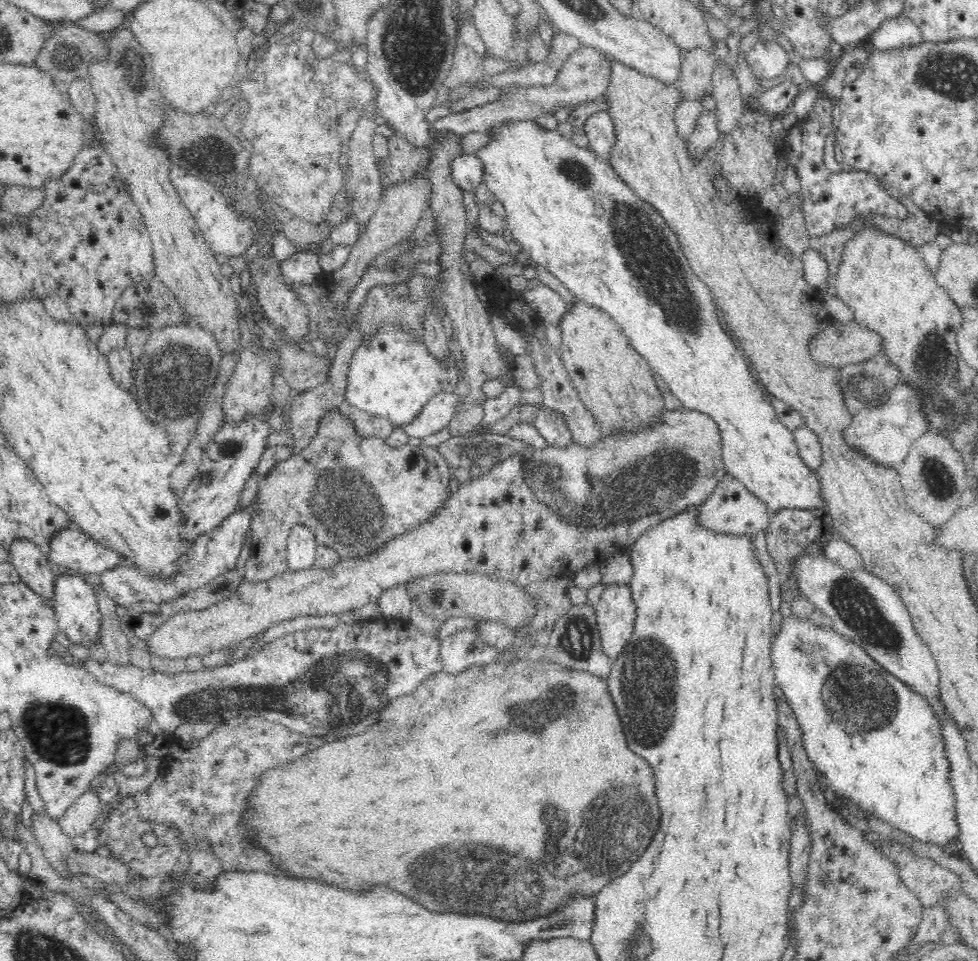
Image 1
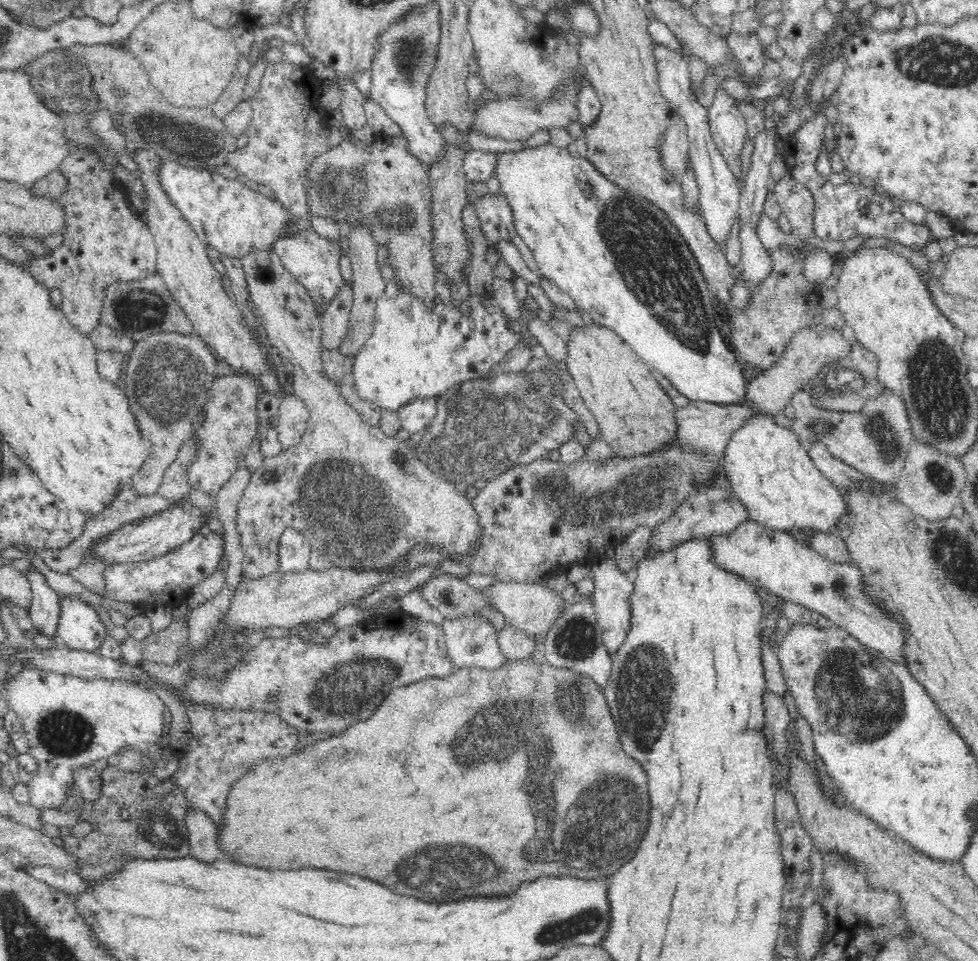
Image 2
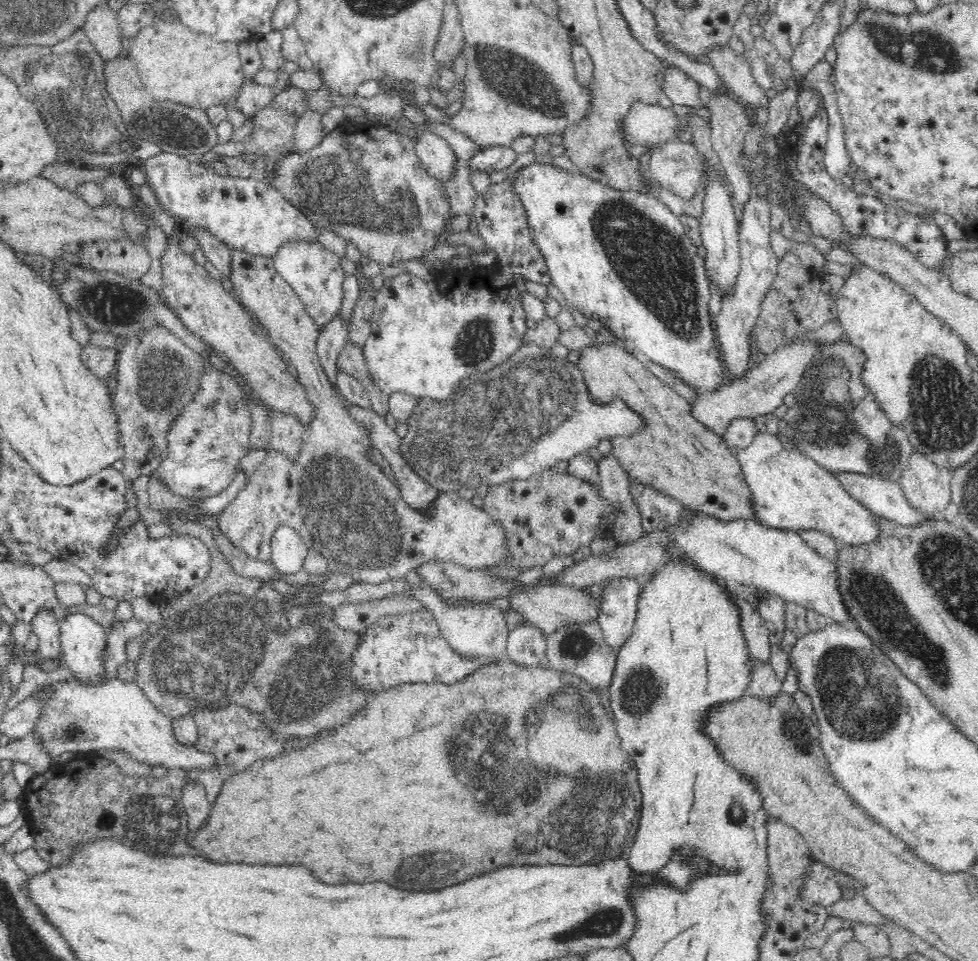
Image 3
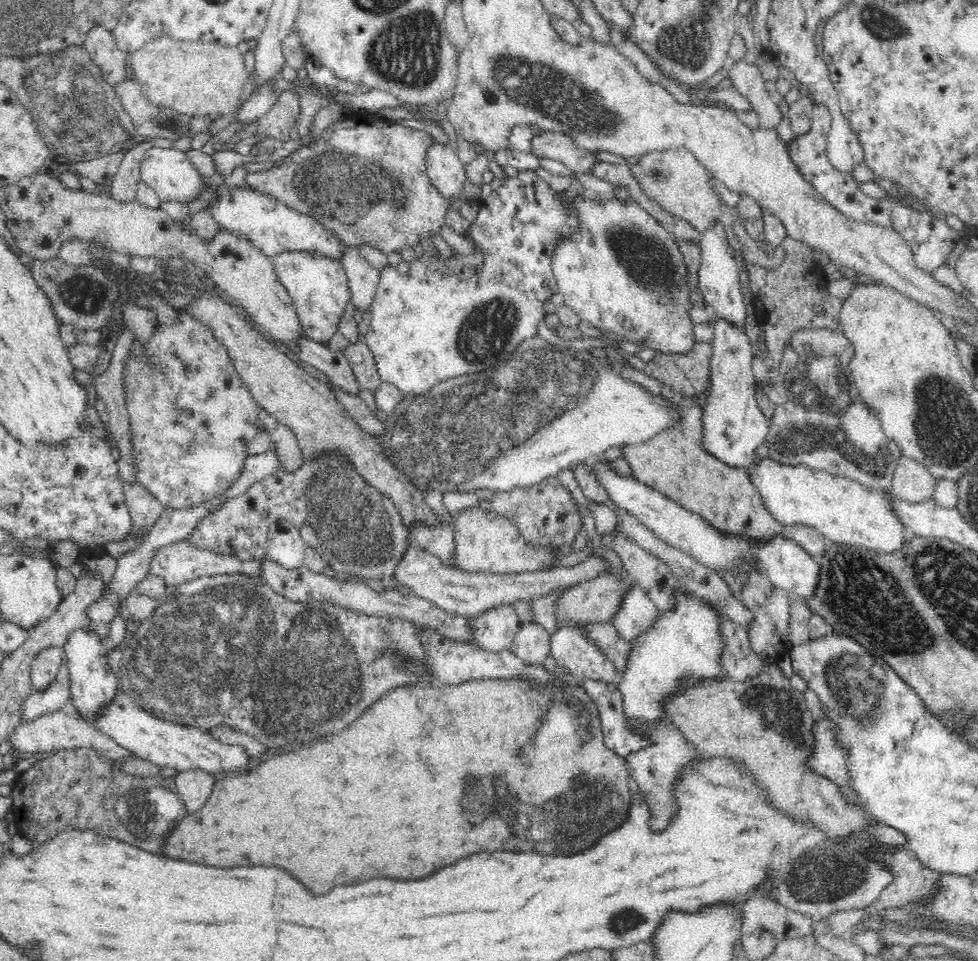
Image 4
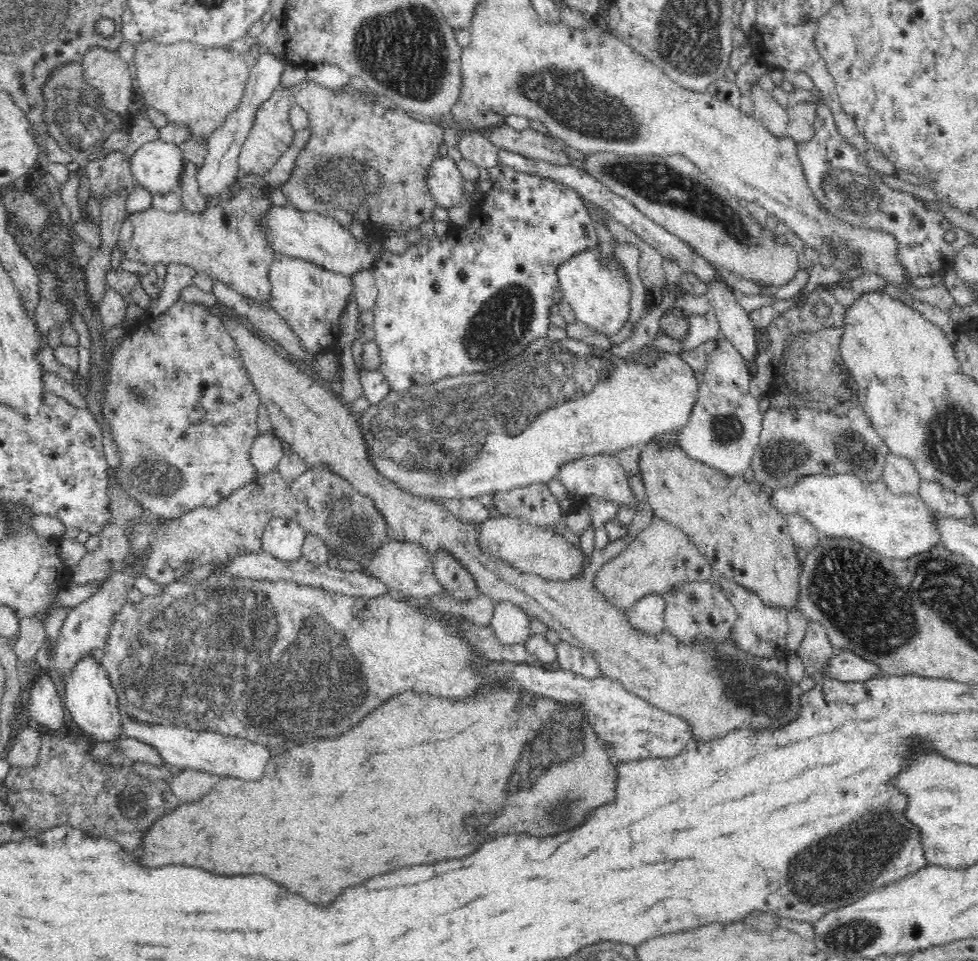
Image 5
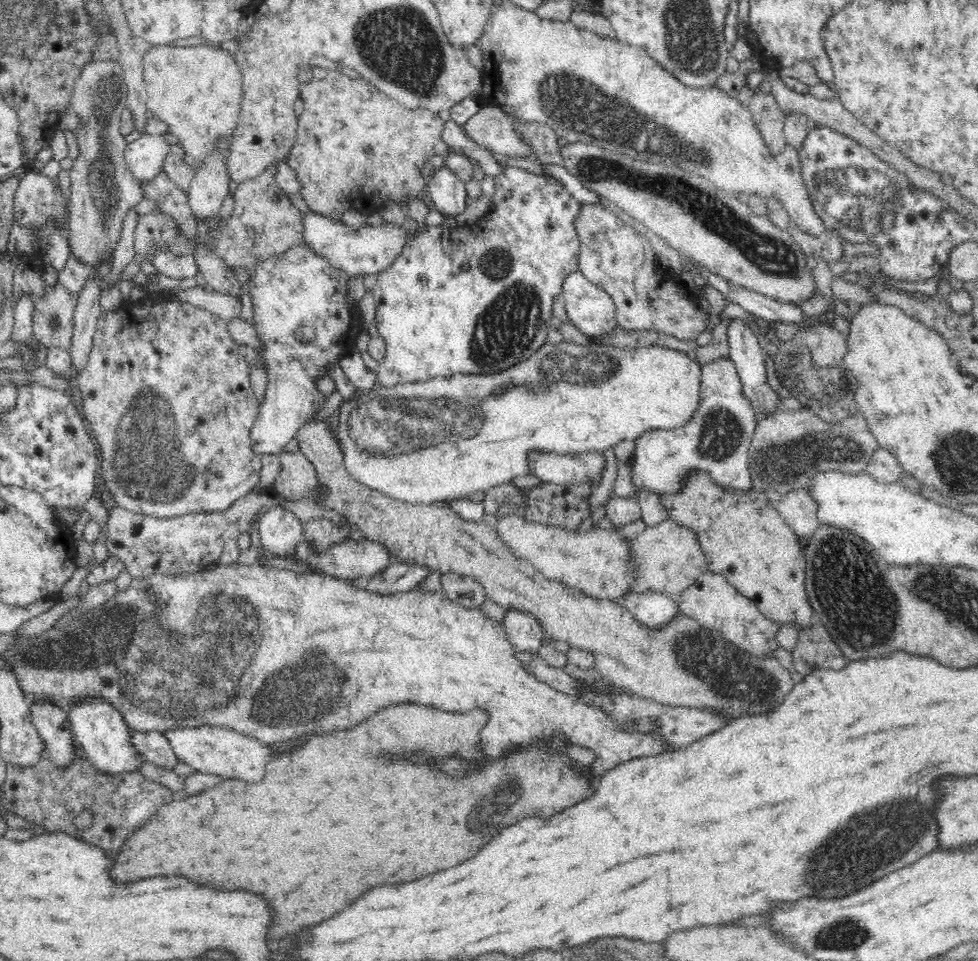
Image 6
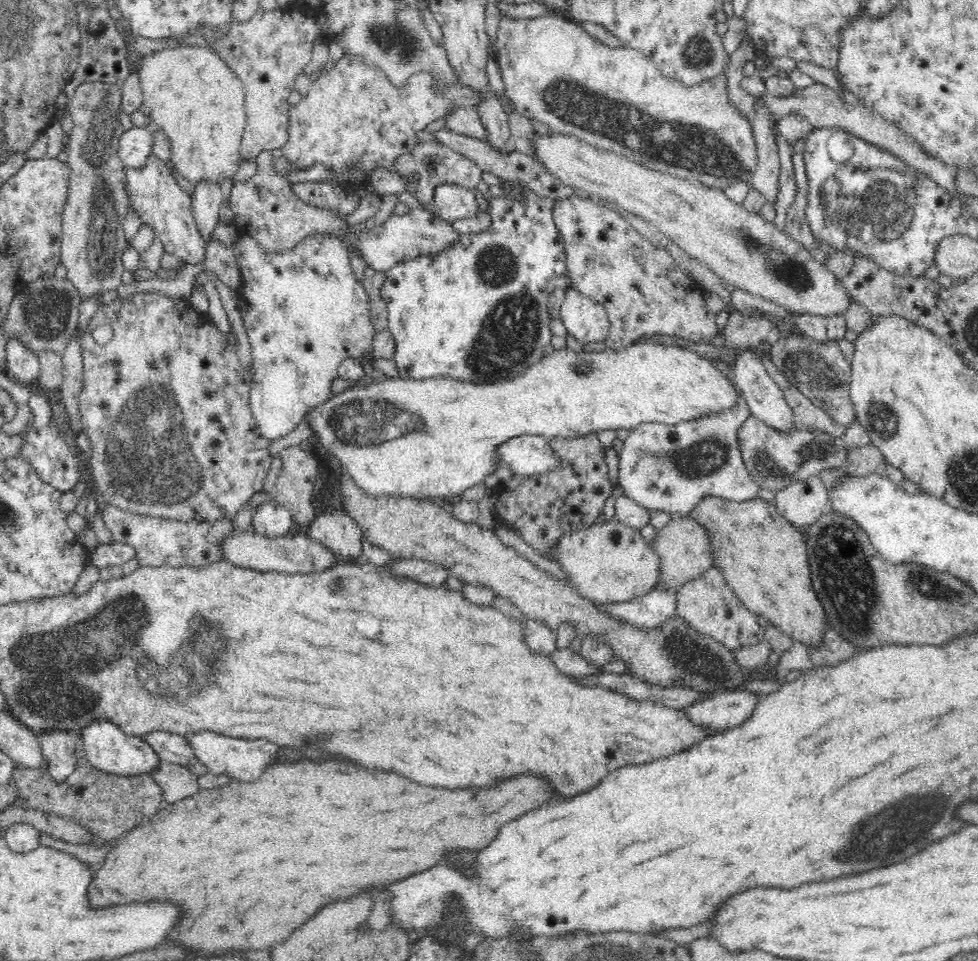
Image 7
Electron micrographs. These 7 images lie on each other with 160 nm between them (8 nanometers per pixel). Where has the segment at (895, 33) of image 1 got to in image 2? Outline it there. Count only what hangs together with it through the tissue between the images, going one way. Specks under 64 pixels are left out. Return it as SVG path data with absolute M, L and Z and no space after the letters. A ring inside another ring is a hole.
M900 3L890 9L878 11L868 26L878 34L886 34L902 28L911 29L919 24L917 20L913 7L909 3Z

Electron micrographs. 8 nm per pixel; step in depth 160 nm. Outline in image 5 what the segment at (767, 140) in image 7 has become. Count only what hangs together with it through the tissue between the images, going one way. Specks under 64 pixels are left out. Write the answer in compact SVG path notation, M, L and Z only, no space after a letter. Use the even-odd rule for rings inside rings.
M758 80L751 82L750 98L753 101L752 114L771 134L787 136L787 113L774 99L771 92L762 89Z

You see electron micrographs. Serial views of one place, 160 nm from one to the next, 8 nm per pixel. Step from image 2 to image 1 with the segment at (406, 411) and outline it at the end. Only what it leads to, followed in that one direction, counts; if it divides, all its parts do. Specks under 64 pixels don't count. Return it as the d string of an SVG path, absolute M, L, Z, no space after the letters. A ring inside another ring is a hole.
M448 391L434 395L422 408L420 414L404 427L410 438L424 438L437 434L448 426L456 414L460 396L448 394Z

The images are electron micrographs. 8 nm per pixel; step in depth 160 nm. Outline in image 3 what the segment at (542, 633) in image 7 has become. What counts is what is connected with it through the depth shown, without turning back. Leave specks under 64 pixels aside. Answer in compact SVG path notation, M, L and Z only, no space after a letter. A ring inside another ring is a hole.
M428 596L428 600L424 600L424 604L430 608L429 611L434 614L441 634L452 647L452 651L458 655L472 658L472 656L478 656L478 648L480 648L480 652L488 652L488 650L502 652L506 648L506 638L508 638L509 631L502 611L489 606L448 606L438 598L434 600L432 596Z

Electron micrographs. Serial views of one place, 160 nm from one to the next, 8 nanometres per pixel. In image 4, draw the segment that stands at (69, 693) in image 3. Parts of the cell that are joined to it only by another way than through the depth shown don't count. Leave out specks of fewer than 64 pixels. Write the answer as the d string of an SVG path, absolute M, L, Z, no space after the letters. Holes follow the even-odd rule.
M121 687L116 688L114 700L110 704L100 706L100 710L92 716L92 718L85 718L81 716L86 722L90 722L92 727L96 727L96 731L105 734L112 738L120 747L128 749L134 756L140 756L144 760L150 760L158 766L170 766L176 770L188 770L188 768L198 768L198 770L205 770L211 774L215 772L225 771L226 773L238 774L240 768L248 768L250 759L248 753L242 747L235 747L222 744L213 739L213 736L208 732L199 730L197 728L188 728L188 725L176 724L175 721L160 720L160 717L148 712L140 704L136 704L134 699L124 691Z

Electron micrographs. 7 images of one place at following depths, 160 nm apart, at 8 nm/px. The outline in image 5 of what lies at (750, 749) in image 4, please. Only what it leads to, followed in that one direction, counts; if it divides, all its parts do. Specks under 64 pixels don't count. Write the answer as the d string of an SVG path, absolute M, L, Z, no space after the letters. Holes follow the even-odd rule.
M224 315L220 321L224 323L226 331L234 339L236 348L240 353L244 370L248 375L252 386L256 387L261 398L261 404L269 412L273 428L279 438L290 445L290 449L308 466L328 467L332 473L336 473L362 495L369 496L378 507L378 511L384 515L388 522L388 534L392 539L410 541L422 545L432 556L438 548L447 550L455 556L473 576L477 589L481 594L488 596L494 602L510 601L517 604L527 615L536 616L552 630L558 632L561 640L569 642L572 646L578 646L585 650L599 664L603 676L620 681L628 692L638 695L642 700L652 706L672 715L684 719L692 729L692 740L713 741L724 738L736 729L754 729L755 732L762 732L764 729L777 729L795 721L799 718L801 711L802 690L798 684L788 677L788 668L785 660L775 661L760 658L748 654L738 645L686 645L680 642L673 634L665 631L659 632L638 632L632 629L628 623L625 610L618 608L606 601L596 591L594 578L600 566L616 558L624 552L634 539L644 530L645 526L653 520L654 513L647 502L646 492L639 475L628 475L628 481L634 495L639 500L640 512L637 512L630 527L626 532L603 549L594 549L592 565L586 567L584 575L577 581L553 581L542 579L534 573L525 573L517 568L488 555L480 545L476 544L478 528L474 524L461 522L451 513L448 513L442 502L414 496L410 492L400 489L394 481L384 477L376 471L369 459L370 442L360 429L359 416L350 413L344 407L344 403L326 386L318 384L298 369L298 363L289 362L284 356L278 353L274 347L265 344L259 337L256 337L252 328L242 319Z

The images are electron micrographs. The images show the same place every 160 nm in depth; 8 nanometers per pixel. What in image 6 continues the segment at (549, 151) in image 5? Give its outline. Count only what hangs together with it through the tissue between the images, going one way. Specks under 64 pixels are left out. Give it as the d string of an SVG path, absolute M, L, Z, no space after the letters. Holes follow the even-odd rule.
M481 107L462 127L468 138L498 156L537 158L532 147L523 139L523 134L517 132L511 118L500 107Z

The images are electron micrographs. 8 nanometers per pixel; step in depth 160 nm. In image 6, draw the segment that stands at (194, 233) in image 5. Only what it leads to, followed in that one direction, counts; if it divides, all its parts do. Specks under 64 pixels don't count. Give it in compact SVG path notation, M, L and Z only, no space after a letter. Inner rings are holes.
M275 164L267 168L268 173L254 179L239 183L234 194L235 208L228 218L219 214L201 218L195 216L196 222L207 223L209 250L213 256L220 257L236 274L243 271L248 278L255 275L255 266L273 255L282 255L292 244L301 243L305 236L305 223L300 222L300 211L288 199L288 195L274 181ZM160 210L139 216L134 232L135 255L151 260L155 254L171 252L173 244L185 240L179 224Z

